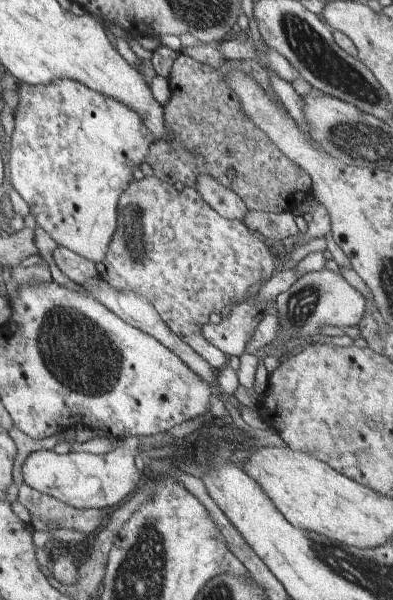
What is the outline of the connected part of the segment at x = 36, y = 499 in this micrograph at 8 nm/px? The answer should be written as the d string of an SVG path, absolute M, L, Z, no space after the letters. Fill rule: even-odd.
M25 483L19 488L18 501L28 509L34 520L73 529L73 531L85 533L89 538L108 515L108 512L95 508L67 506L51 496L39 493Z

